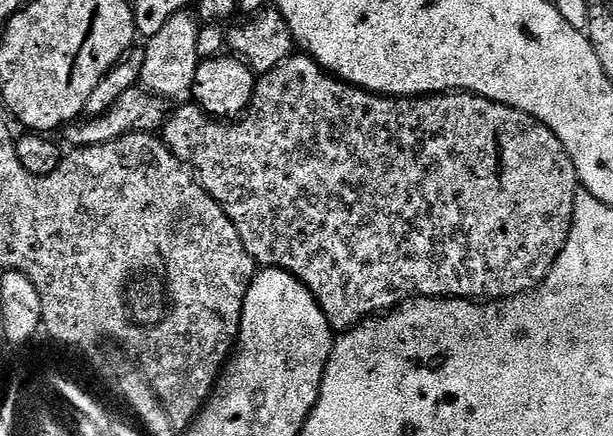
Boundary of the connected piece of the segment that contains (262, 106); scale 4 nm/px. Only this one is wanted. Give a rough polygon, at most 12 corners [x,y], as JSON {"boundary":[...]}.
{"boundary":[[290,56],[162,140],[333,330],[542,284],[566,147]]}

